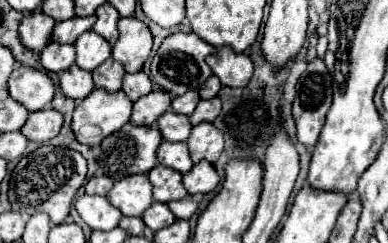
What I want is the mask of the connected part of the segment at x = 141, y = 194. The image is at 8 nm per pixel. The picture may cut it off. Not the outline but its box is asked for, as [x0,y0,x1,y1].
[108,174,154,216]

